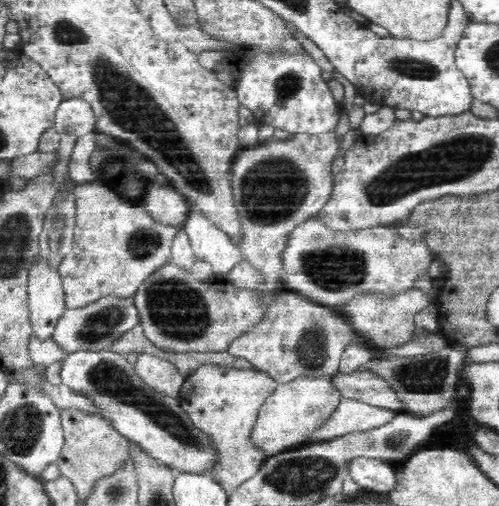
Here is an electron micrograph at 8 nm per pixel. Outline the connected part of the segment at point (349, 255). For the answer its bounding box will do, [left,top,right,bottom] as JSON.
[282,217,435,306]

